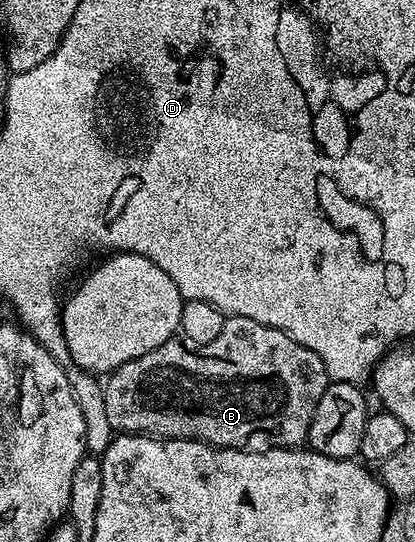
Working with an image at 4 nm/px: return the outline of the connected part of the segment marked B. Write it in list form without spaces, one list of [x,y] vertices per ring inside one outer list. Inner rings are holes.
[[[231,315],[226,318],[223,330],[219,332],[219,337],[215,337],[215,341],[211,341],[211,345],[197,347],[194,343],[182,341],[177,337],[168,339],[163,345],[159,345],[159,349],[155,349],[151,353],[143,353],[143,357],[135,357],[135,361],[127,361],[122,367],[115,368],[104,380],[103,390],[105,392],[107,421],[111,421],[114,432],[117,433],[155,435],[162,439],[198,439],[201,443],[210,443],[212,447],[245,449],[250,445],[268,444],[270,447],[297,449],[309,438],[311,417],[315,417],[315,405],[319,405],[319,397],[323,397],[323,393],[329,388],[330,382],[329,374],[319,357],[319,353],[299,345],[286,331],[268,327],[259,321],[251,321],[247,317]]]

